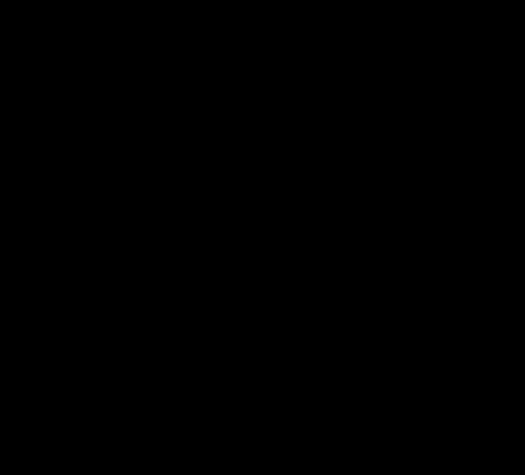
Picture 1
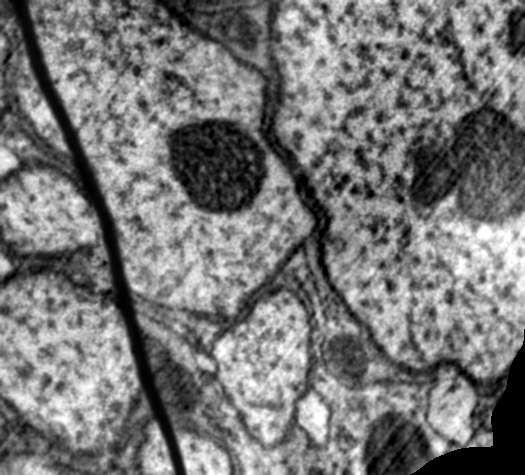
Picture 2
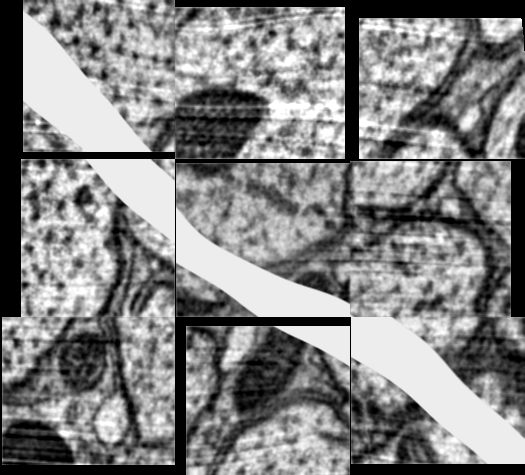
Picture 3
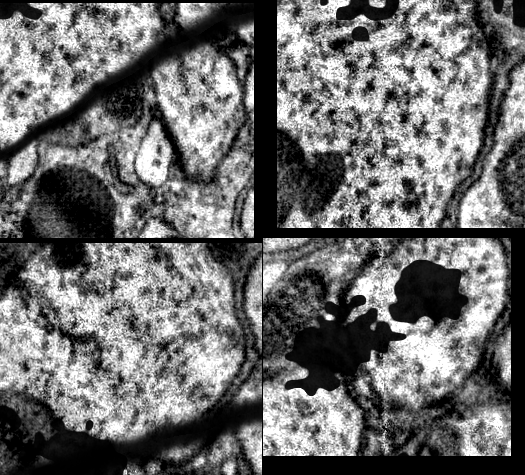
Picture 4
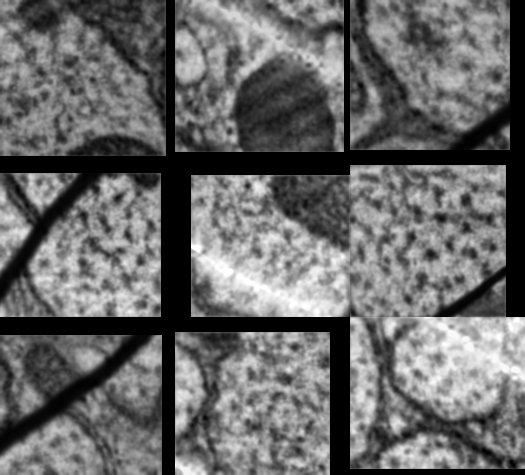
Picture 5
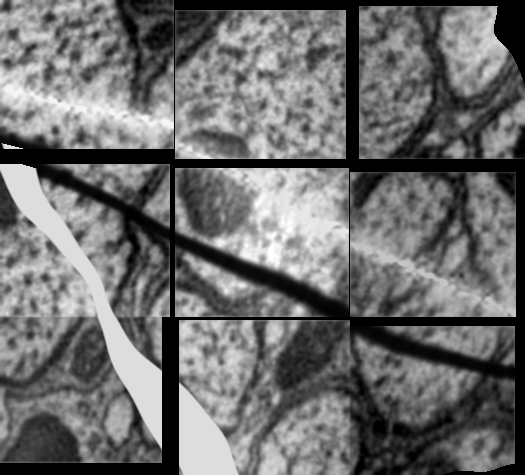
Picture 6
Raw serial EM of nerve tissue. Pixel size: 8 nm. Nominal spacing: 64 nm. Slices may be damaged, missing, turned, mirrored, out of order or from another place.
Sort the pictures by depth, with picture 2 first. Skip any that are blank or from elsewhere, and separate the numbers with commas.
2, 6, 3, 4, 5

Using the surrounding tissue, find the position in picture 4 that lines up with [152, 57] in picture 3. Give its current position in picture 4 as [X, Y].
[454, 108]

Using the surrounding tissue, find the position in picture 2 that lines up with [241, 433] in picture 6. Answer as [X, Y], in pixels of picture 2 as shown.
[245, 440]

